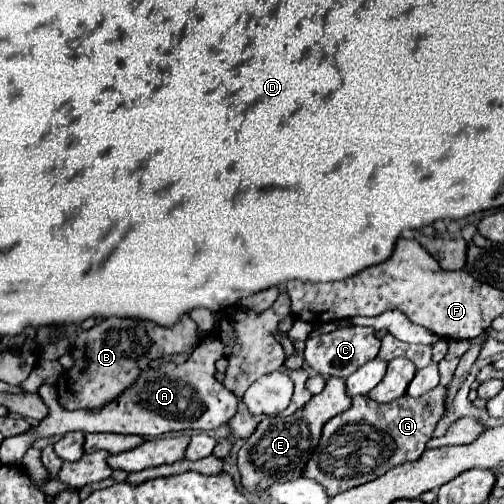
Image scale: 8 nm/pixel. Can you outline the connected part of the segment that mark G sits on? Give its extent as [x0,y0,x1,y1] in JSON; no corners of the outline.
[304,386,444,496]

